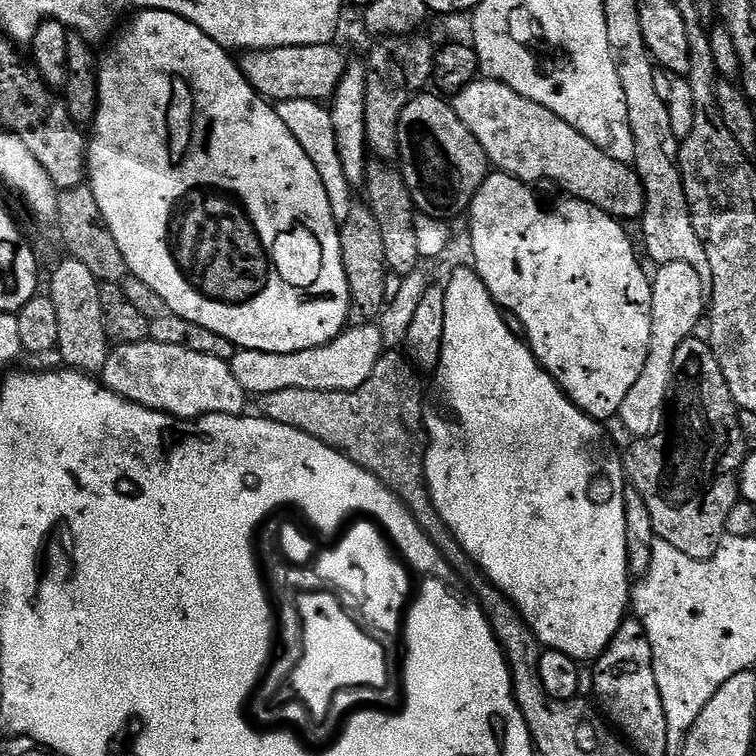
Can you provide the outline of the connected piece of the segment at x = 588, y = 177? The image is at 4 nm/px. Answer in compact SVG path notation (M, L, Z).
M478 78L473 84L466 86L462 94L451 97L450 103L458 118L462 118L462 126L466 126L466 130L470 130L474 138L478 138L478 146L486 150L489 165L493 169L513 176L515 180L529 186L537 186L536 184L542 183L543 180L549 180L550 183L565 188L569 197L585 200L621 222L639 221L643 217L644 187L635 167L618 162L610 158L610 154L598 150L598 146L594 146L590 138L578 134L578 130L574 130L570 122L562 122L562 118L558 118L554 110L546 110L546 106L538 106L538 102L530 102L530 98L522 98L522 94L510 90L510 86L497 80L483 78Z

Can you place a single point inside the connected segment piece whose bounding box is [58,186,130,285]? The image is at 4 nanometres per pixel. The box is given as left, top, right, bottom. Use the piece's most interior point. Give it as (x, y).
(89, 241)

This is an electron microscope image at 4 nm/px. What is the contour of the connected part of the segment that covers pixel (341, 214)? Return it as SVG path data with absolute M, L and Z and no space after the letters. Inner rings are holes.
M286 100L275 105L278 118L282 118L286 130L298 138L298 146L306 150L306 158L314 162L314 170L318 170L318 178L322 178L322 186L326 186L326 198L330 198L330 210L337 224L341 225L350 218L350 210L354 203L354 190L346 180L346 170L342 170L342 158L338 158L338 138L334 138L334 118L331 111L323 103L314 100Z

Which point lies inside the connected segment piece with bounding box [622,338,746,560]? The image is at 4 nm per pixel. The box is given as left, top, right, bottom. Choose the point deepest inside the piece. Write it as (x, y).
(688, 474)

